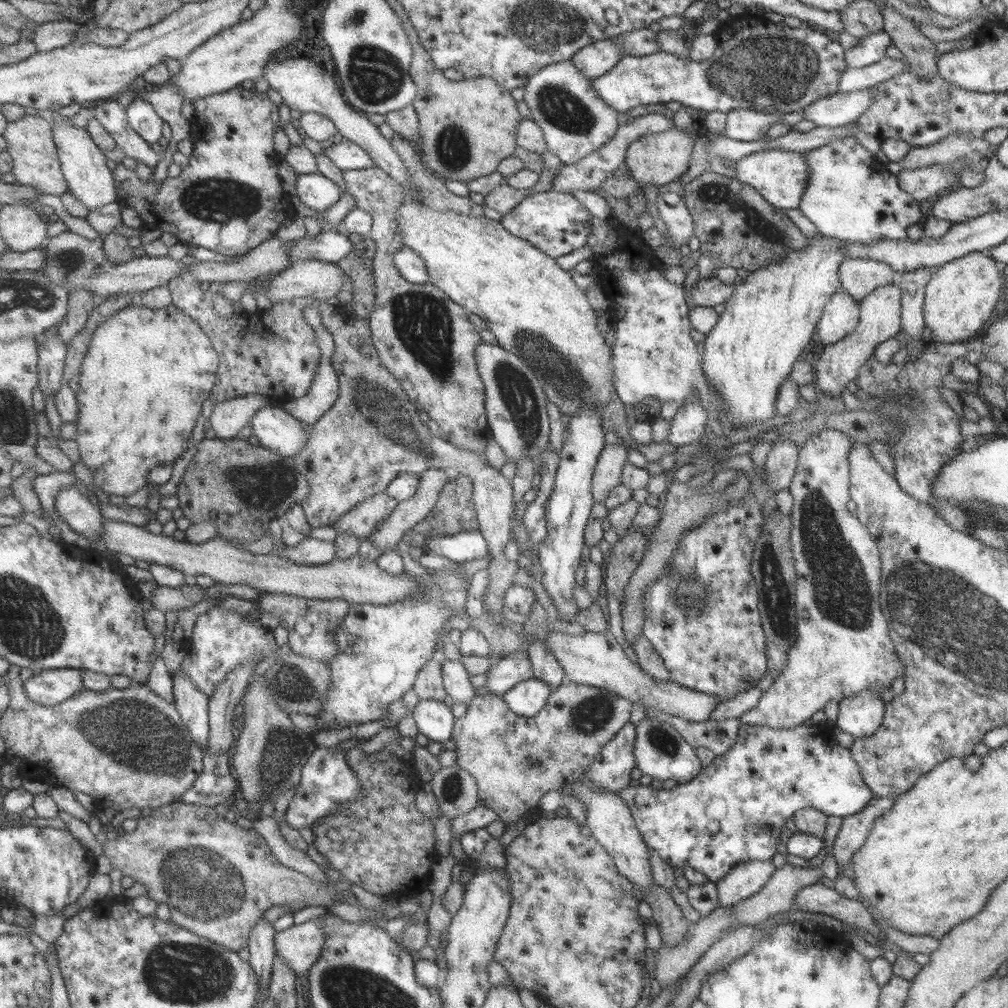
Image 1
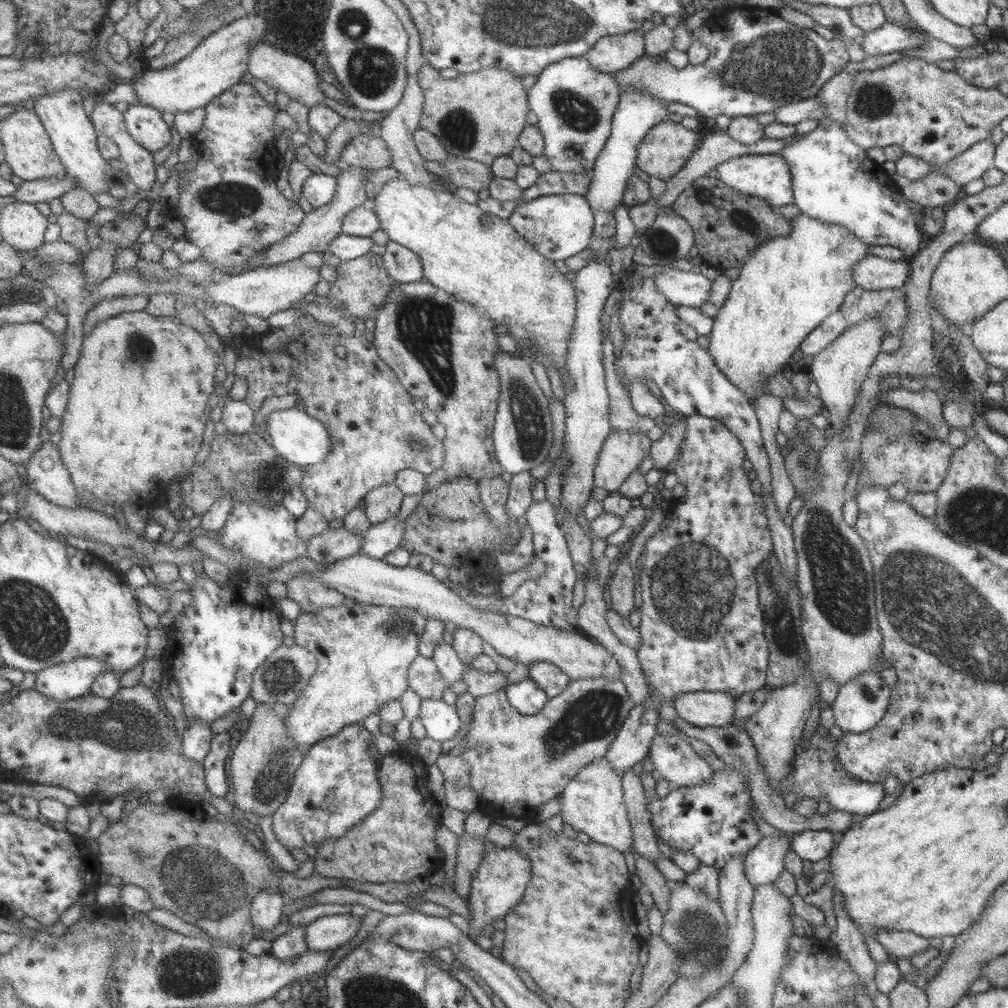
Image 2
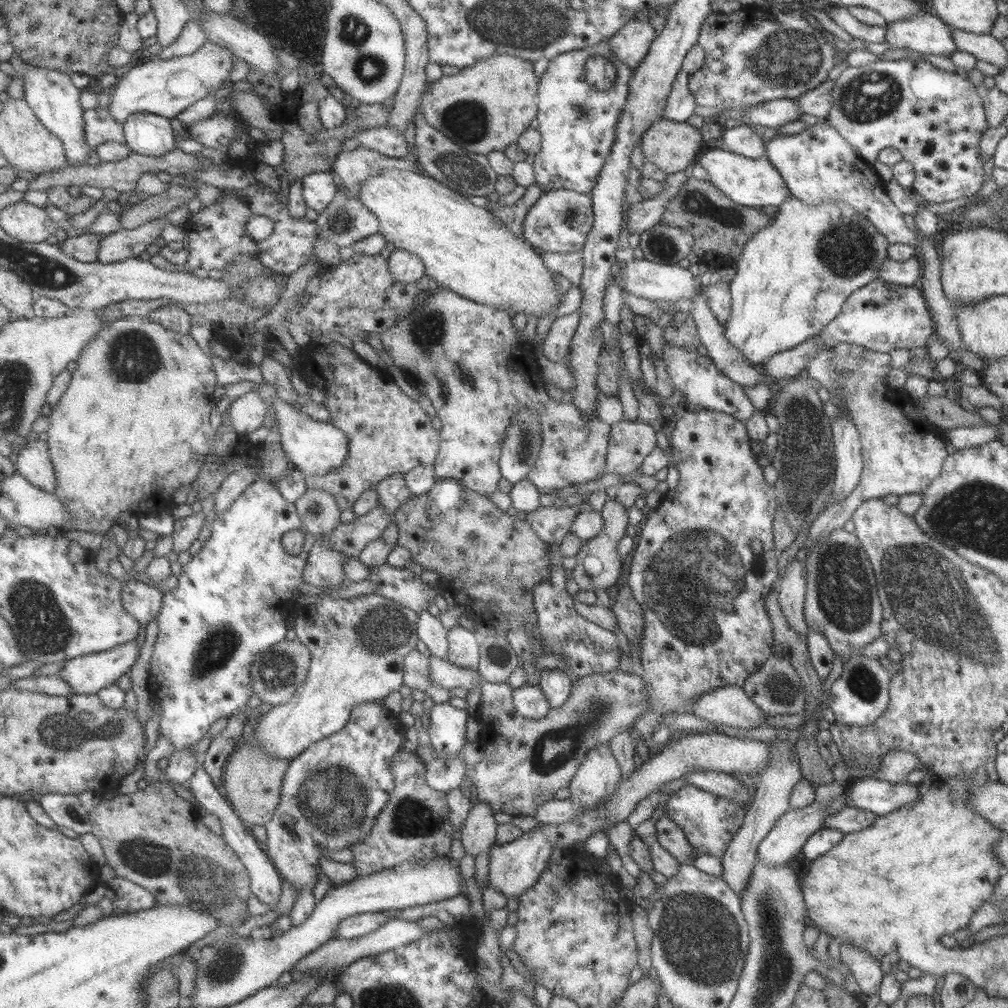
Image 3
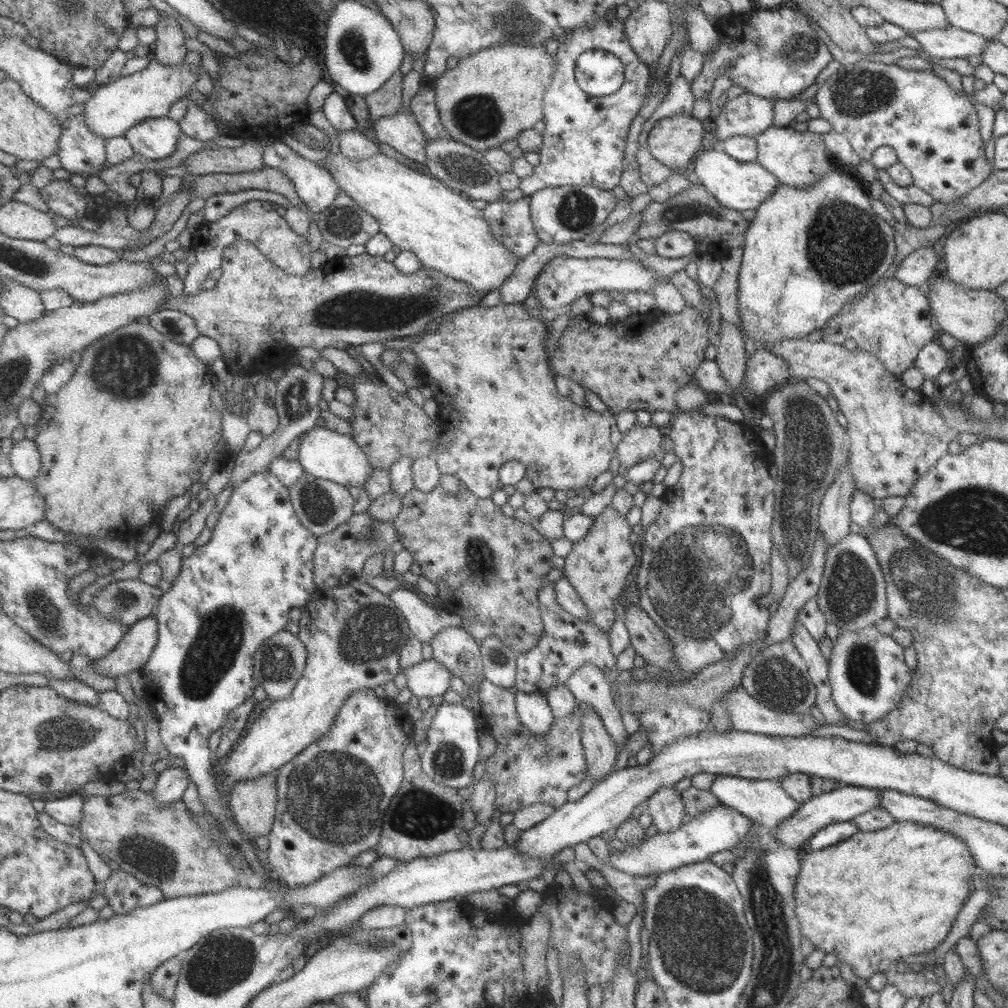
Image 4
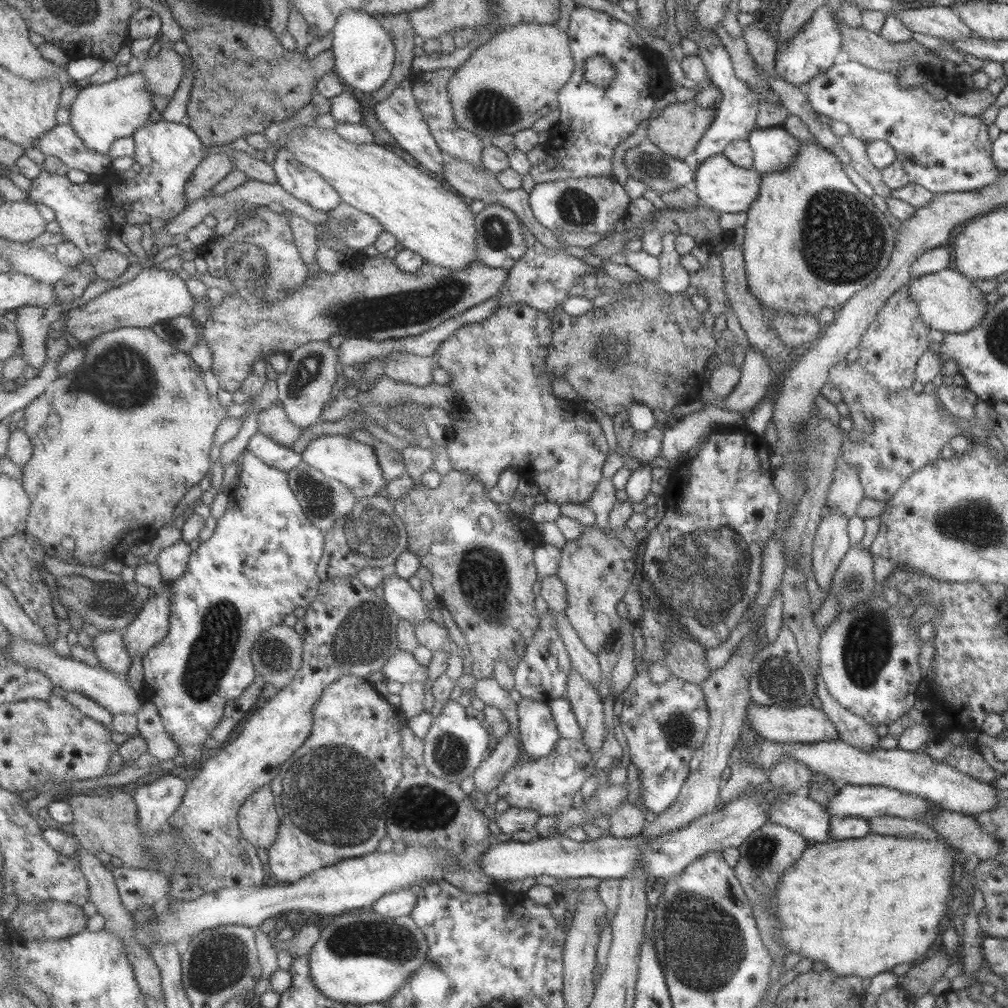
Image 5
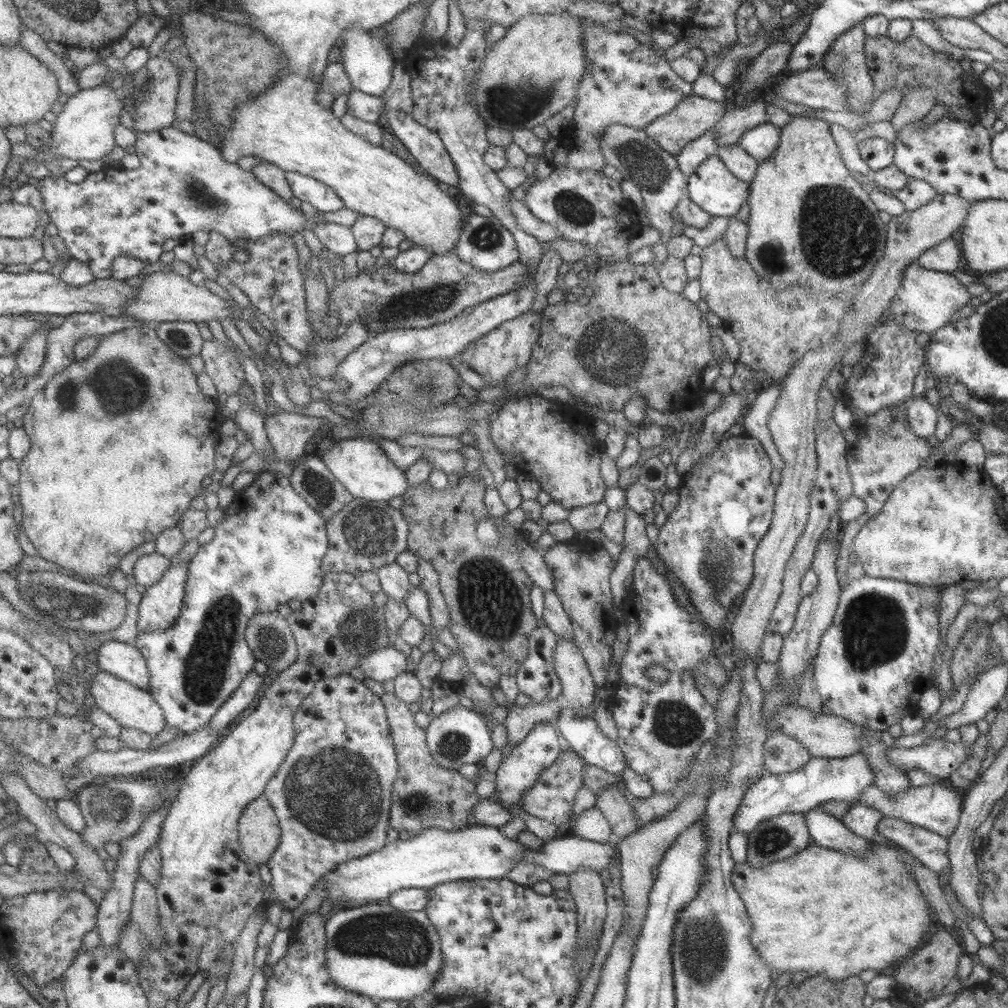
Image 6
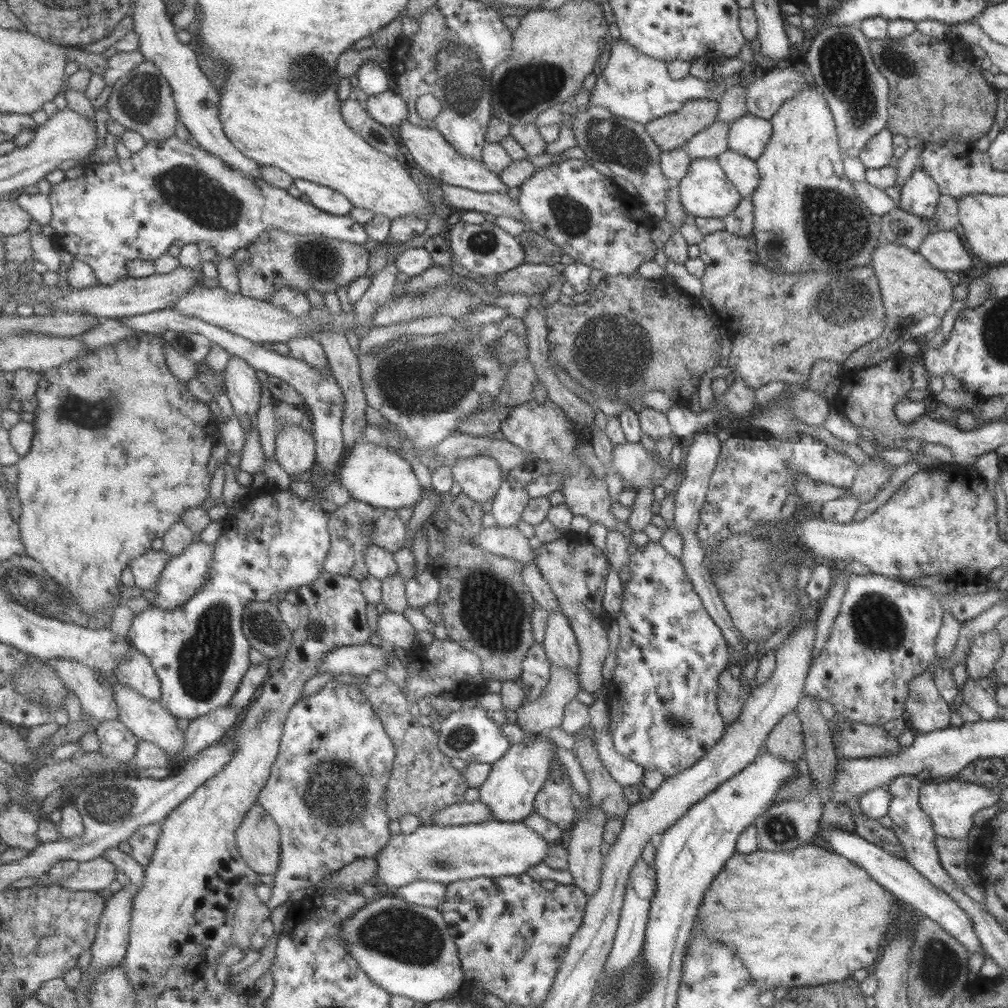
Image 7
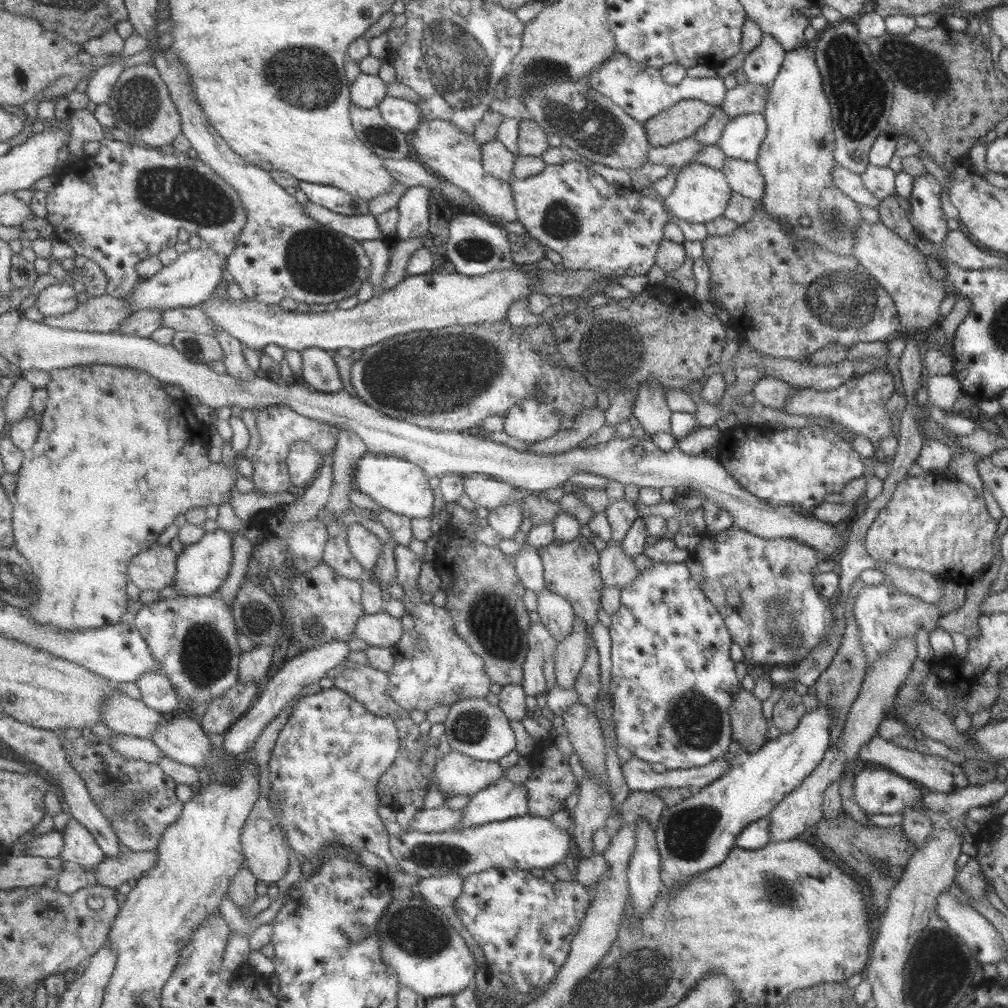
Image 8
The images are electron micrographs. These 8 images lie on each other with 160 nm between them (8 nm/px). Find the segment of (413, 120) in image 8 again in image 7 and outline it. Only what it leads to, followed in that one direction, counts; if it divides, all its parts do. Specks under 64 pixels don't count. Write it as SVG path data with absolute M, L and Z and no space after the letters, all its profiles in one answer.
M389 88L382 93L368 96L364 109L375 122L387 127L398 126L407 118L405 101Z

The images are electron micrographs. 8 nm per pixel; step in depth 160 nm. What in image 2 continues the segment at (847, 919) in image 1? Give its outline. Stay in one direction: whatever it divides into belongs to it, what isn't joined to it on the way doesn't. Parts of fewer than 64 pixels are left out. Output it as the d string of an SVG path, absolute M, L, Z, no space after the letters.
M879 929L874 932L874 938L887 953L890 952L897 958L909 959L915 952L928 947L925 938L921 938L916 934L907 934L907 932Z

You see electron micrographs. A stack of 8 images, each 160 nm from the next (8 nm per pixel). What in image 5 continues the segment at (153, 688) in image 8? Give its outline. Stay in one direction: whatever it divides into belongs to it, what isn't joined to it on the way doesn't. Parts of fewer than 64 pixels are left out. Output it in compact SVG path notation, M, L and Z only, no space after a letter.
M93 630L94 639L91 648L97 653L104 668L122 676L131 668L130 651L127 650L124 630L110 630L109 632Z

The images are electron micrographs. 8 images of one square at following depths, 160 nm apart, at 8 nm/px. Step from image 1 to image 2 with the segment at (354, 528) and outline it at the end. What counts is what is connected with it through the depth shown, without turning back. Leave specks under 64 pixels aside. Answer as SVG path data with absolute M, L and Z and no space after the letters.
M393 482L372 488L361 502L369 524L392 519L399 511L404 495Z

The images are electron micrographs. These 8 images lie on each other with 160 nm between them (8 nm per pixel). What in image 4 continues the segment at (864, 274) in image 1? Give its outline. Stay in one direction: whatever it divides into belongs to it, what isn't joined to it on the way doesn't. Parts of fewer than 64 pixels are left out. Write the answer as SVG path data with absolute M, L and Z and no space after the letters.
M917 248L897 264L893 279L909 286L925 287L933 277L933 268L938 262L933 248Z

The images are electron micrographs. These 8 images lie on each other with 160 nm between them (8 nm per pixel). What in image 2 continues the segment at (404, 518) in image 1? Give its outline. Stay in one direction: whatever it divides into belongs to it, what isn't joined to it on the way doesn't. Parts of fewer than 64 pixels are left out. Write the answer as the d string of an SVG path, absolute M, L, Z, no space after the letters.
M388 519L371 525L362 534L360 550L374 559L382 558L392 550L399 548L404 532L404 521Z

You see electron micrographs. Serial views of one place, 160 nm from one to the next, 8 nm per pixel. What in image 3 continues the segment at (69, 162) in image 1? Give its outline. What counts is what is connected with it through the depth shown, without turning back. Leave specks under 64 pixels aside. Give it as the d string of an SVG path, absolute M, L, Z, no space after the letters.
M31 64L27 65L27 72L22 78L25 84L24 98L28 100L39 120L62 139L68 160L75 164L85 164L91 158L92 148L86 139L86 110L81 106L81 92L84 92L84 89L77 88L65 71Z

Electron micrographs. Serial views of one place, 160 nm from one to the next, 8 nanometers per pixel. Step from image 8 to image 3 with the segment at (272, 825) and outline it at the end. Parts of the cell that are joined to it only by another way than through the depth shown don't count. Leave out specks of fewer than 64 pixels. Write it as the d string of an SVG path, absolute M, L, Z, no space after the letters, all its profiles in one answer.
M249 740L229 756L228 762L224 765L222 792L239 818L247 825L265 826L273 816L281 800L283 775L287 771L287 766L287 760L271 758L263 750L259 750L255 740Z

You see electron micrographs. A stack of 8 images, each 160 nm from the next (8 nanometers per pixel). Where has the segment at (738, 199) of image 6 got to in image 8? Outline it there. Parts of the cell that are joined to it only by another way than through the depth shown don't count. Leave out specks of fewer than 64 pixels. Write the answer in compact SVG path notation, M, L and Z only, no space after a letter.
M695 161L686 163L677 171L675 186L671 193L664 198L669 212L675 218L686 220L689 223L704 223L722 216L732 193L725 175L719 169Z

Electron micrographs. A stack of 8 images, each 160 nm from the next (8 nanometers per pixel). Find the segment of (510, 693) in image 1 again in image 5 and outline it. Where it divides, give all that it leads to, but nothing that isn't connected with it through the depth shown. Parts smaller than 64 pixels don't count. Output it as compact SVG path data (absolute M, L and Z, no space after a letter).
M521 697L515 704L523 754L531 760L547 757L560 738L550 709L544 702L530 698Z

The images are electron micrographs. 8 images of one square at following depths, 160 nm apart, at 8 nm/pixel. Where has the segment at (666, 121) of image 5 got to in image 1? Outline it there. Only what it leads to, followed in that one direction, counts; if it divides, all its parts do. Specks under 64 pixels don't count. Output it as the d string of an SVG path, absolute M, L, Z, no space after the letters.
M675 127L657 134L644 134L626 147L623 165L630 170L632 179L642 186L652 184L658 188L684 176L689 166L694 139L693 136Z

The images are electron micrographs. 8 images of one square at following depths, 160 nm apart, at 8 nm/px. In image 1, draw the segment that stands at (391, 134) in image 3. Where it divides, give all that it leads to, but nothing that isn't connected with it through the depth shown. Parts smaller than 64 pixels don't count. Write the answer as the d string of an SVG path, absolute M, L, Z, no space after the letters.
M345 138L338 143L327 143L323 148L322 155L343 171L374 165L369 155L360 146Z

